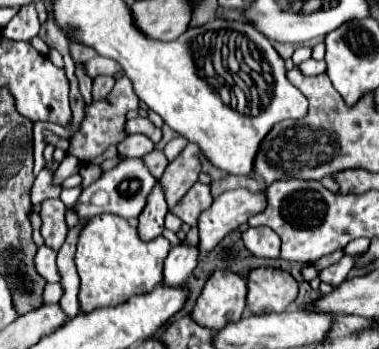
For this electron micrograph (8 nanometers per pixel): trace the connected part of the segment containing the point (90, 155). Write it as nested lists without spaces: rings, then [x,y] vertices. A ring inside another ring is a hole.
[[[122,77],[116,81],[114,89],[110,91],[110,95],[102,101],[92,101],[86,105],[84,111],[84,119],[78,127],[78,131],[74,131],[70,135],[70,147],[66,151],[66,155],[76,157],[82,165],[90,163],[92,159],[100,157],[110,145],[118,145],[122,139],[126,139],[126,113],[128,111],[136,111],[138,109],[138,97],[132,91],[132,83],[128,77]]]

